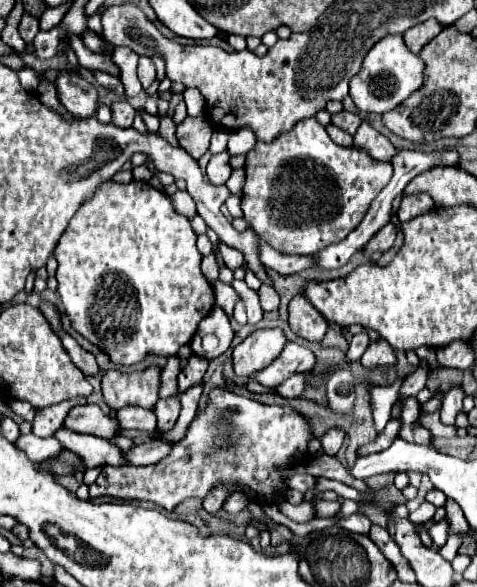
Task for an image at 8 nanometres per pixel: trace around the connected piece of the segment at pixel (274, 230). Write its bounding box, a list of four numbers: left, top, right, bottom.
[242,118,392,254]

